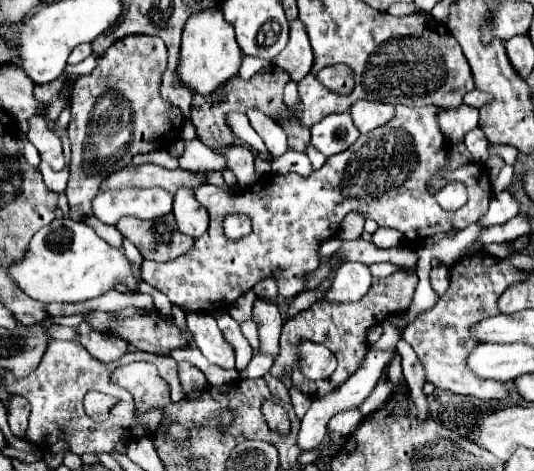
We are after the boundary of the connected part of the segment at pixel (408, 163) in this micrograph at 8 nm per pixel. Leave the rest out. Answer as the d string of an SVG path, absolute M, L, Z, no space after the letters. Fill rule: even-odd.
M397 106L395 108L395 118L369 132L359 136L357 144L353 148L327 158L321 170L315 170L311 176L303 178L299 174L269 174L267 178L261 178L253 186L247 186L239 190L237 194L227 194L227 190L213 186L213 184L203 184L195 188L197 200L209 210L211 224L207 232L195 240L195 246L171 260L171 262L143 262L141 272L145 282L157 282L157 290L161 290L169 300L179 306L189 308L192 311L214 312L231 306L239 296L247 294L257 282L265 278L273 278L277 272L281 276L277 278L277 292L283 298L293 298L299 292L305 290L305 280L307 274L319 268L317 260L317 250L323 240L329 240L337 234L341 220L345 218L347 212L359 210L365 218L373 218L379 226L389 226L405 236L405 244L415 244L417 240L423 242L429 236L435 236L439 232L449 232L449 230L459 230L467 228L471 222L477 222L483 214L485 208L489 208L491 200L491 182L485 172L485 166L481 166L481 176L479 176L479 164L467 164L459 170L453 172L443 172L445 164L449 160L447 148L445 148L445 138L437 126L437 108L433 106ZM433 180L433 188L445 186L447 182L463 182L469 192L469 200L463 208L455 212L443 210L435 196L425 188L427 182ZM227 214L247 214L253 222L253 230L249 236L243 236L241 240L229 240L223 232L223 218Z

